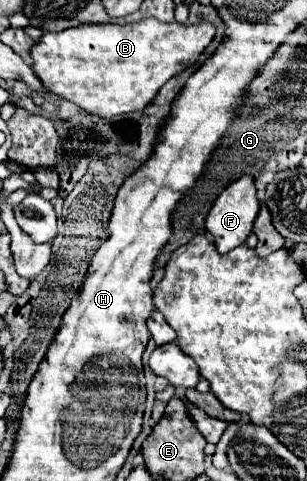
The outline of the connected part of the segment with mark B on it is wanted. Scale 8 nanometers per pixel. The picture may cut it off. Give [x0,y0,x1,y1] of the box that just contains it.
[31,19,215,117]

